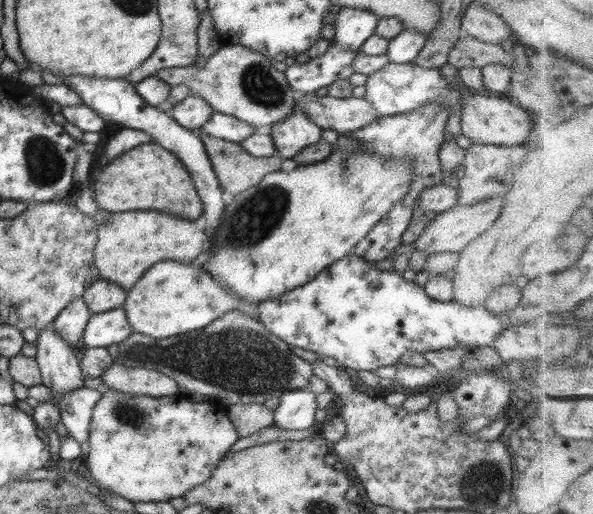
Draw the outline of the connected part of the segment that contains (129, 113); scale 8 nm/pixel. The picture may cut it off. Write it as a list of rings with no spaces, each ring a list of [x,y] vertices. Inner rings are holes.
[[[62,77],[64,85],[76,91],[80,95],[84,105],[90,107],[104,118],[105,122],[117,123],[120,127],[128,129],[142,129],[151,135],[155,144],[161,145],[164,149],[172,151],[178,155],[178,159],[186,165],[186,169],[192,175],[192,181],[196,185],[196,191],[202,205],[204,206],[203,219],[206,219],[205,233],[207,240],[212,244],[213,235],[217,233],[217,228],[220,226],[220,218],[224,214],[226,204],[222,199],[224,190],[214,173],[212,162],[206,153],[204,142],[200,139],[200,130],[197,131],[186,129],[173,117],[169,117],[165,112],[158,110],[158,108],[146,104],[142,97],[135,91],[133,83],[127,78],[108,79],[108,77]]]

